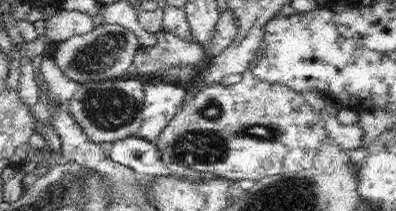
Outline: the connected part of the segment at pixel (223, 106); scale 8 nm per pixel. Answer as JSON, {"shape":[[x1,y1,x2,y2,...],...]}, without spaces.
{"shape":[[249,68,243,72,242,80,225,86,218,82,204,84,189,95,185,105,176,113,164,129,157,143,162,152,161,160,192,168,200,172,213,173,233,182,262,180,272,174,294,172,311,166,320,140,326,134,324,117,318,115,299,91,278,83,258,78]]}

